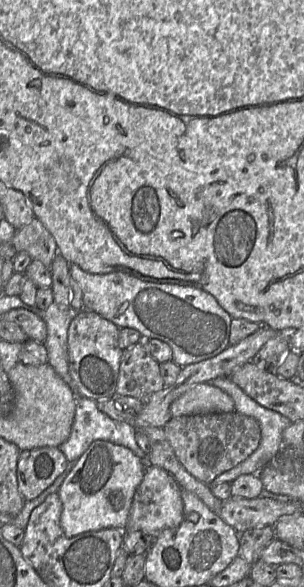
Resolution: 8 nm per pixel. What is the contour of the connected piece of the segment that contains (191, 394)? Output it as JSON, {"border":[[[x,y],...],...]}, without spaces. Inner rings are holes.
{"border":[[[209,383],[193,386],[171,405],[172,417],[233,411],[235,411],[235,405],[231,396]]]}

